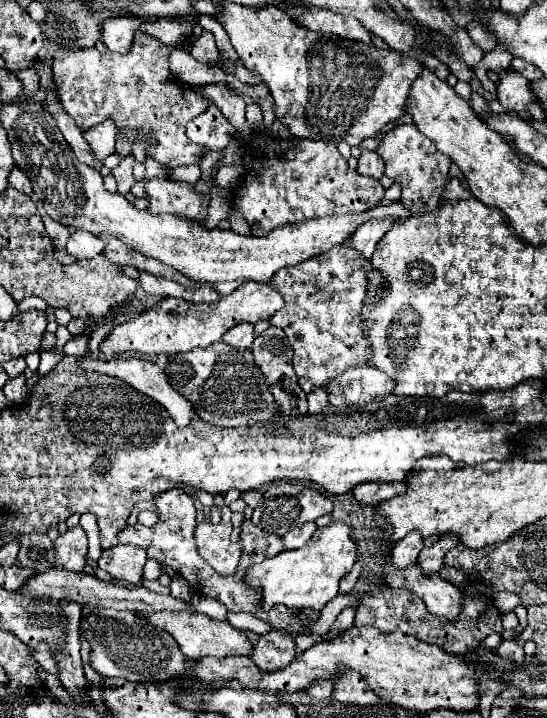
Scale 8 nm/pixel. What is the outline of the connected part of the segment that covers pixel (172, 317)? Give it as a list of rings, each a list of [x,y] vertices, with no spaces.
[[[255,281],[243,283],[231,295],[221,297],[217,305],[215,303],[195,305],[189,301],[181,301],[177,297],[165,297],[159,303],[155,303],[151,309],[125,321],[123,325],[117,325],[99,348],[106,359],[113,359],[115,355],[129,353],[129,351],[139,353],[147,359],[155,359],[161,353],[163,355],[185,353],[195,347],[207,347],[215,341],[221,341],[221,337],[239,323],[257,323],[261,319],[269,319],[281,307],[283,307],[283,297],[279,295],[279,291],[271,289],[267,283],[255,283]]]

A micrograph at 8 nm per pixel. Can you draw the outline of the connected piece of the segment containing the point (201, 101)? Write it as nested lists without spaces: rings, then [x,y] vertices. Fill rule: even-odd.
[[[135,33],[133,45],[127,53],[99,53],[93,47],[85,47],[81,53],[81,49],[61,45],[53,55],[51,67],[55,71],[53,81],[59,89],[63,109],[83,131],[107,117],[113,117],[119,131],[127,133],[129,139],[133,139],[139,129],[143,133],[153,131],[157,139],[153,157],[169,169],[201,163],[207,147],[191,143],[185,135],[185,125],[207,109],[210,99],[197,94],[194,86],[175,81],[167,65],[169,49],[173,49],[173,45],[163,45],[143,33]]]

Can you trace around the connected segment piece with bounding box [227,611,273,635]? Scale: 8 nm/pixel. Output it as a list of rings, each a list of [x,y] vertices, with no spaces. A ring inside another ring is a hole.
[[[229,611],[227,623],[233,625],[235,629],[239,629],[239,631],[253,631],[257,635],[265,635],[267,631],[273,629],[269,623],[263,623],[263,621],[255,619],[253,615],[247,615],[247,613],[231,613]]]

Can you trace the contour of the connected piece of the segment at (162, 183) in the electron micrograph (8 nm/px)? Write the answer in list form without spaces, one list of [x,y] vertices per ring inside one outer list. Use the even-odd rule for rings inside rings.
[[[169,178],[149,181],[147,197],[151,199],[149,209],[153,213],[175,213],[193,221],[205,219],[205,209],[209,203],[209,195],[195,193],[187,183],[171,181]]]

